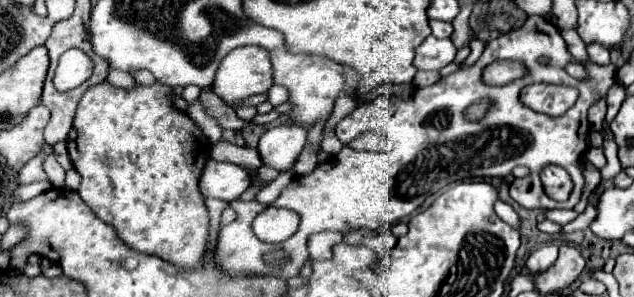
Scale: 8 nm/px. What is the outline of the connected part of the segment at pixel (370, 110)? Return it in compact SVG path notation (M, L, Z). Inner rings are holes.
M530 16L520 28L514 28L490 40L482 56L470 68L444 76L428 88L414 88L410 96L384 94L360 104L336 126L336 136L344 144L338 156L334 156L330 162L320 164L312 174L292 180L274 202L276 208L290 208L300 214L300 226L296 236L280 244L266 244L258 240L252 232L252 220L266 206L258 200L234 200L230 202L230 206L236 210L238 218L232 226L224 226L220 230L216 262L234 274L262 274L262 256L280 250L284 252L286 260L282 266L276 268L276 276L292 278L300 274L300 268L308 258L306 240L310 234L320 230L338 230L344 234L354 228L378 230L384 226L392 226L394 222L416 212L426 200L428 190L442 178L458 180L466 176L506 176L514 166L528 166L532 178L536 178L548 164L556 164L564 168L574 182L574 190L566 202L552 200L544 192L542 184L512 184L510 196L522 208L574 208L580 200L580 192L584 186L580 166L588 138L588 108L600 98L608 96L608 90L616 84L618 66L580 62L586 68L588 78L576 80L566 76L562 80L562 66L570 62L574 62L574 56L568 52L558 28L538 16ZM536 22L542 22L538 30ZM540 56L548 56L550 66L536 66L536 58ZM494 60L522 62L528 72L526 76L504 86L484 84L482 70ZM534 82L564 82L566 86L574 86L580 90L578 102L564 116L558 118L538 114L520 104L518 100L518 92ZM480 98L494 98L494 104L482 120L472 122L466 118L466 108ZM364 132L384 136L390 142L390 148L380 152L350 148L348 144Z

